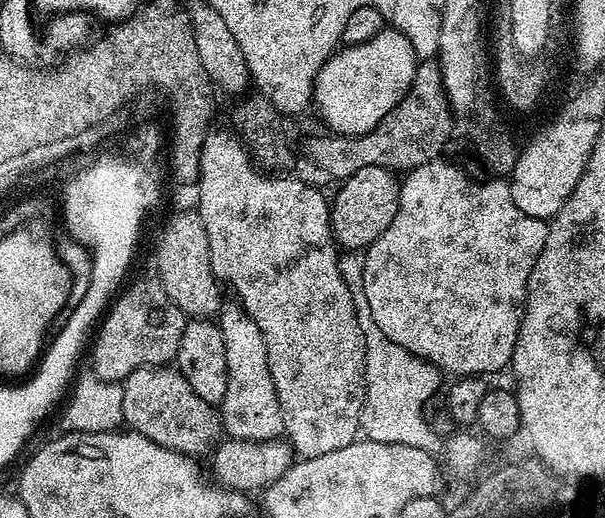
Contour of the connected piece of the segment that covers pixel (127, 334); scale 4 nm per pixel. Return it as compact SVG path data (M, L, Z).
M152 279L137 280L129 289L126 287L112 301L108 311L104 313L103 319L91 340L91 348L93 344L92 375L98 376L101 380L123 382L132 372L140 368L155 368L176 361L179 342L183 338L187 317L184 312L179 310L179 306L175 306L175 302L169 300L168 294L161 288L160 279Z

